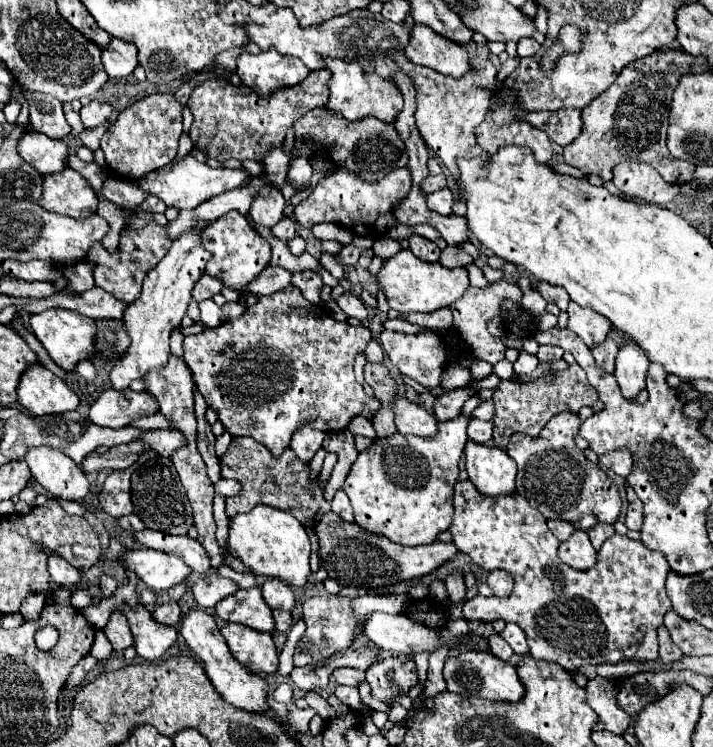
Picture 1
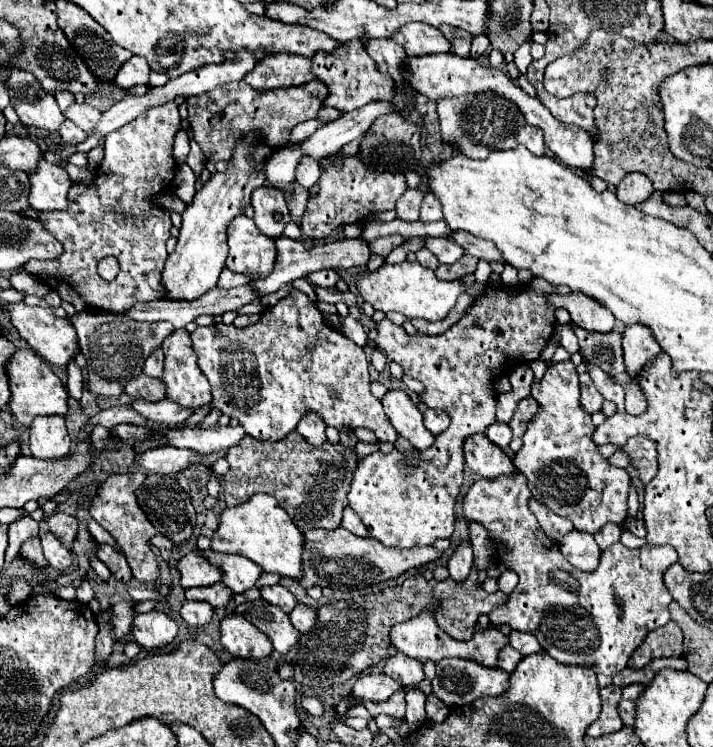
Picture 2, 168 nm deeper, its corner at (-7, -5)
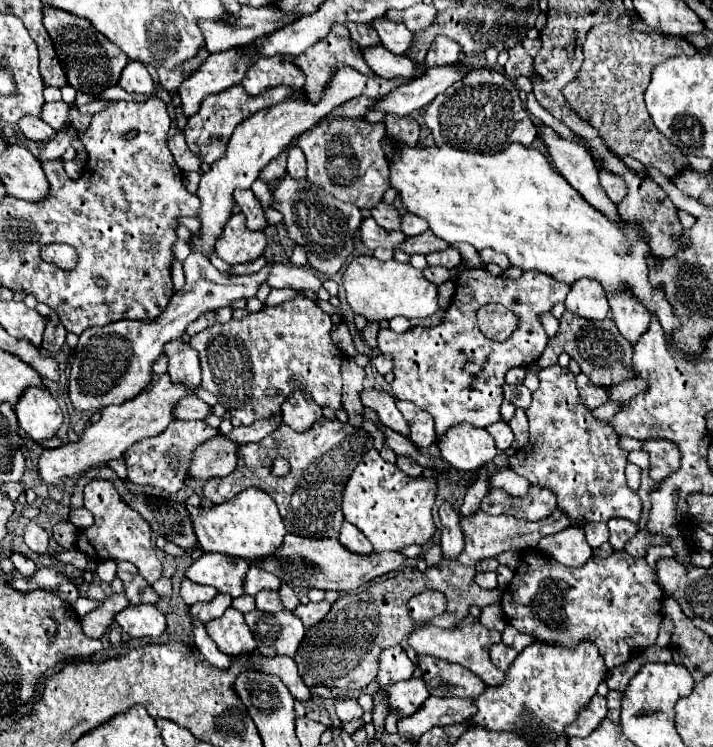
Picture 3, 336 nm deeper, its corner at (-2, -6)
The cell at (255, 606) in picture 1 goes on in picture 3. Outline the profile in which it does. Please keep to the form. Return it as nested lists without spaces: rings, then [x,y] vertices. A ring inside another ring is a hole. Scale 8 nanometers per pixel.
[[[254,610],[246,614],[246,624],[256,638],[258,652],[268,658],[280,654],[294,656],[306,632],[302,620],[288,610],[282,610],[278,614]]]

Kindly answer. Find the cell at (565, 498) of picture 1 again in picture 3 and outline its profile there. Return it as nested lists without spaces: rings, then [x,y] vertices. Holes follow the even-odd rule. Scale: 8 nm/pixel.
[[[558,364],[544,368],[540,370],[538,378],[540,388],[532,394],[532,404],[526,410],[530,422],[530,442],[520,450],[520,454],[510,458],[510,468],[516,470],[516,474],[528,478],[530,484],[548,486],[558,498],[558,508],[564,510],[570,518],[576,518],[580,524],[608,522],[610,518],[628,518],[638,522],[642,514],[642,500],[626,484],[624,466],[628,462],[628,452],[620,448],[618,434],[606,420],[594,418],[592,410],[580,402],[574,374],[568,368],[560,368]]]

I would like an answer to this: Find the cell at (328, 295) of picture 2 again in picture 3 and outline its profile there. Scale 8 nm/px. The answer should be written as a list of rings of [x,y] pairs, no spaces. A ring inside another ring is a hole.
[[[272,262],[266,282],[270,288],[308,288],[312,292],[318,292],[322,286],[310,268],[298,268],[284,262]]]

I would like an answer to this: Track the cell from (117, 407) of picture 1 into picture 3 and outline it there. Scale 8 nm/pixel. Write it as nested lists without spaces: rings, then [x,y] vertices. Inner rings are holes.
[[[188,396],[176,404],[176,418],[182,420],[204,420],[212,414],[212,408],[198,396]]]

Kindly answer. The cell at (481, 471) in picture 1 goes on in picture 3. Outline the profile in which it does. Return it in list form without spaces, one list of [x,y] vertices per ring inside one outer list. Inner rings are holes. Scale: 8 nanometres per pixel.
[[[456,424],[438,438],[442,460],[458,470],[478,470],[496,456],[494,438],[472,424]]]

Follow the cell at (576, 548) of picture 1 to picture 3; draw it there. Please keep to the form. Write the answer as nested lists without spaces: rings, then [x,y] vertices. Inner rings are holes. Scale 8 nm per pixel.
[[[570,526],[556,534],[544,536],[538,548],[546,556],[566,566],[584,566],[584,562],[592,558],[592,548],[584,538],[584,530],[578,526]]]

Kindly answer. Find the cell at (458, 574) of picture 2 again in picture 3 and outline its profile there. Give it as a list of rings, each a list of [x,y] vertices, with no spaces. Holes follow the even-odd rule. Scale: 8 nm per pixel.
[[[442,504],[438,508],[438,514],[440,514],[440,522],[442,522],[442,552],[446,558],[456,558],[456,554],[460,554],[460,550],[464,548],[462,540],[464,536],[460,534],[460,516],[452,510],[450,504]]]

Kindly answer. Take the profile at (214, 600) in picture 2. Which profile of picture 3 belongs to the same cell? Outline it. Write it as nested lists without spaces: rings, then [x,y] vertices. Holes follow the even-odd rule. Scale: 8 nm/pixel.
[[[184,578],[180,594],[182,594],[182,600],[188,606],[192,606],[196,602],[208,602],[208,600],[212,600],[214,594],[216,594],[216,590],[212,590],[212,586],[202,586],[202,584],[196,584],[196,582]]]

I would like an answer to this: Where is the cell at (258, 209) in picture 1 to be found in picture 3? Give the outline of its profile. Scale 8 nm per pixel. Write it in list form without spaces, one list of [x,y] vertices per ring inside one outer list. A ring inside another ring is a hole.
[[[234,190],[234,202],[240,206],[242,214],[246,216],[246,226],[250,230],[264,230],[266,228],[266,218],[260,202],[254,198],[250,190]]]

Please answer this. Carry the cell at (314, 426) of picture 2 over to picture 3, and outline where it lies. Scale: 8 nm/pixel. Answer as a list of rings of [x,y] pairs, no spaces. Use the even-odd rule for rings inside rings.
[[[296,390],[282,402],[282,416],[284,424],[288,424],[296,432],[302,432],[310,430],[310,426],[322,418],[322,408],[308,392]]]

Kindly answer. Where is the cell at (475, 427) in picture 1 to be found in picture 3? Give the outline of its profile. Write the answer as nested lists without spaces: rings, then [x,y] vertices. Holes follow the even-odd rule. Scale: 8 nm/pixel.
[[[500,420],[500,422],[496,422],[496,424],[486,426],[486,430],[492,434],[498,450],[508,450],[508,448],[510,448],[510,444],[512,444],[512,440],[514,440],[514,434],[512,434],[508,422],[502,422],[502,420]]]

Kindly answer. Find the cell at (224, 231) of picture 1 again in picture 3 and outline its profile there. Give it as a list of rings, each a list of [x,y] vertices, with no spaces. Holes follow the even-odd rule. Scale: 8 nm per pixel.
[[[232,214],[224,224],[220,238],[216,240],[216,254],[228,264],[244,264],[256,260],[266,248],[262,232],[248,230],[244,226],[244,214]]]

